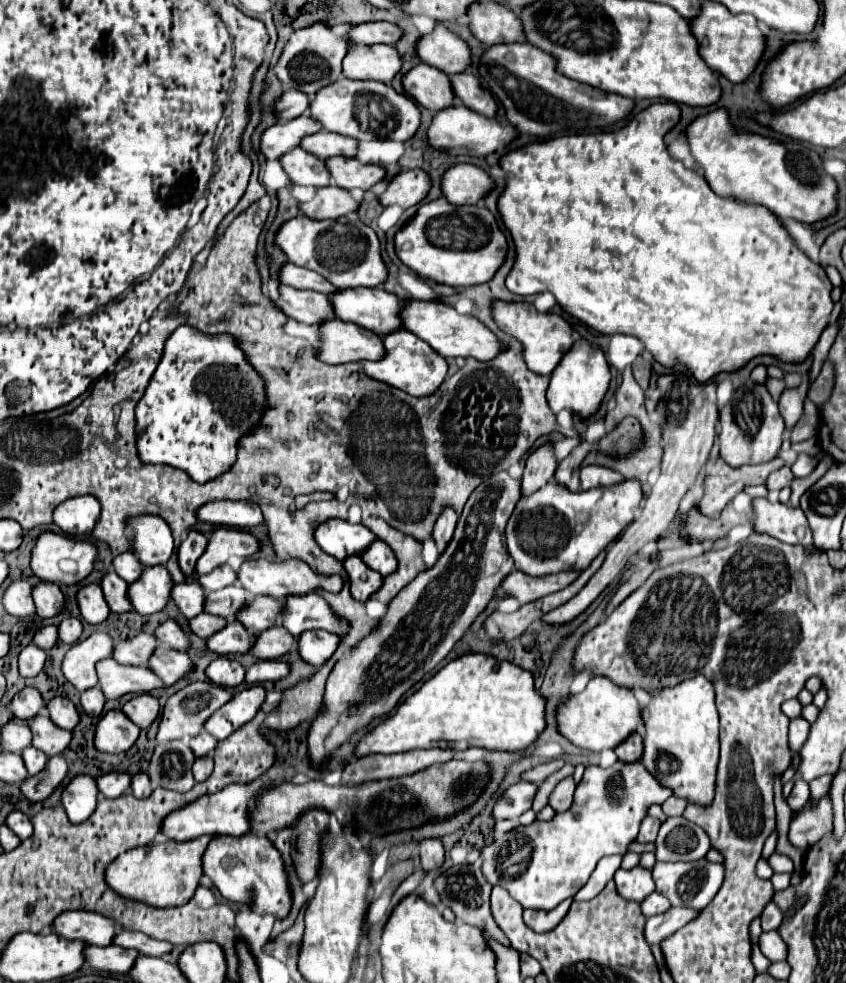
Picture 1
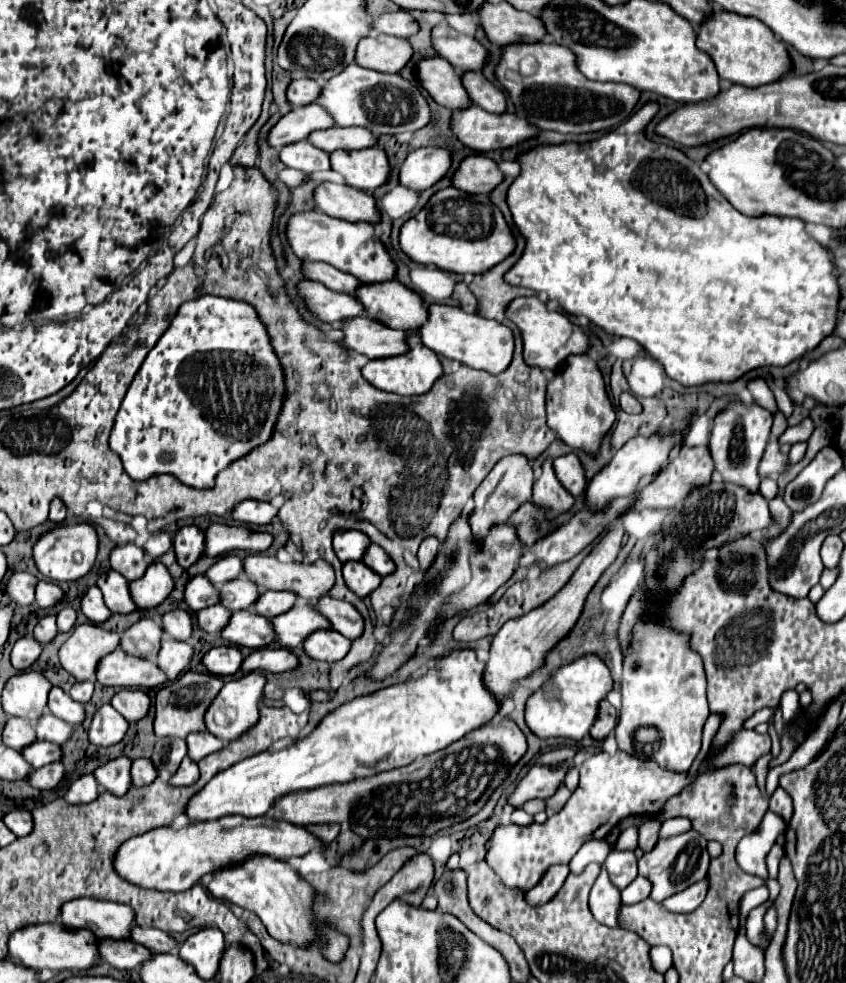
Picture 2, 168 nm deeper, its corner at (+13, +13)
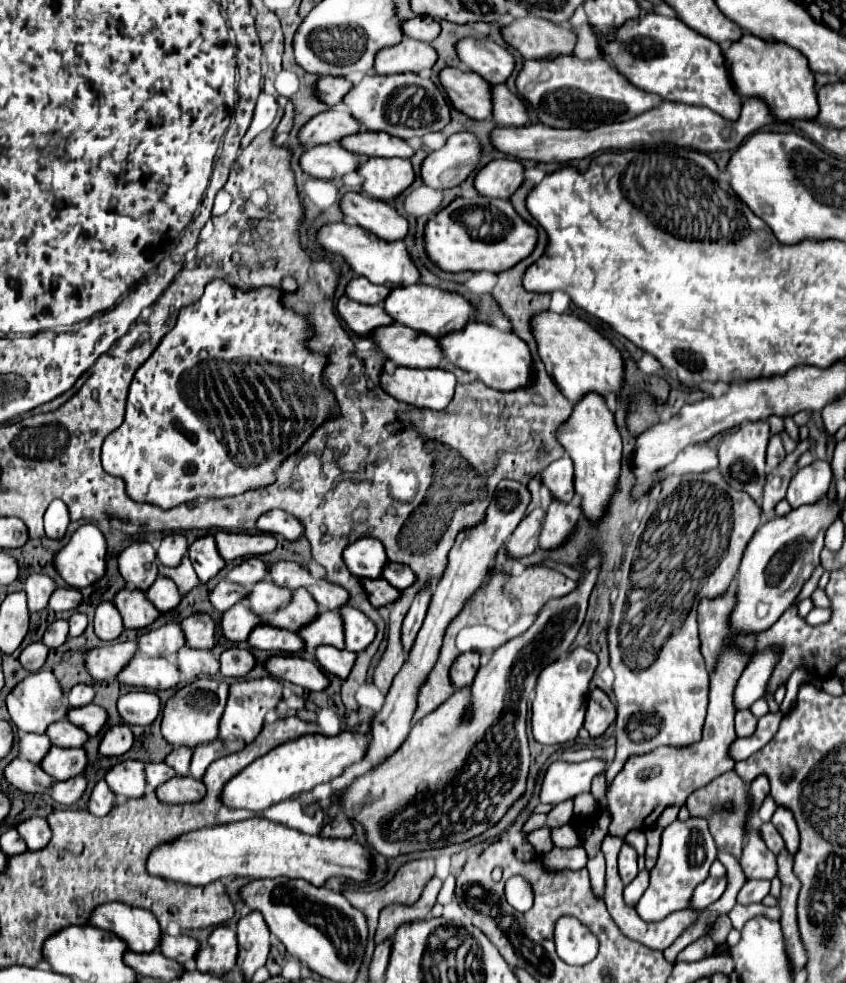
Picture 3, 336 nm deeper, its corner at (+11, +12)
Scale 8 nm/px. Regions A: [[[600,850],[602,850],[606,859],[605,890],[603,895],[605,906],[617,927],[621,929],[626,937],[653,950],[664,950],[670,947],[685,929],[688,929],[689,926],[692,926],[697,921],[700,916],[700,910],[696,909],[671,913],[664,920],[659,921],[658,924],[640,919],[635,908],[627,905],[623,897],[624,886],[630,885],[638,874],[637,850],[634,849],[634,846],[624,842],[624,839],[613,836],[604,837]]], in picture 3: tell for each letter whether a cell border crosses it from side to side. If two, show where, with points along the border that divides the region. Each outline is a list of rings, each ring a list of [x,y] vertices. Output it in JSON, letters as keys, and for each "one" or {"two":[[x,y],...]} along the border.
{"A":{"two":[[624,842],[617,854],[617,872],[624,885]]}}

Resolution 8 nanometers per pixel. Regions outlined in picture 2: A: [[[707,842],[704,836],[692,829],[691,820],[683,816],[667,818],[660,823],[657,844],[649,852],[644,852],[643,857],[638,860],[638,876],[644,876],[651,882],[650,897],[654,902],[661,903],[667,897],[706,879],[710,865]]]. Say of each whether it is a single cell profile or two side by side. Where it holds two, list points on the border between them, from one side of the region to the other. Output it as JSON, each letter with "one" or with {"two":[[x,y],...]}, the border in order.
{"A":{"two":[[691,830],[673,837],[658,839]]}}

